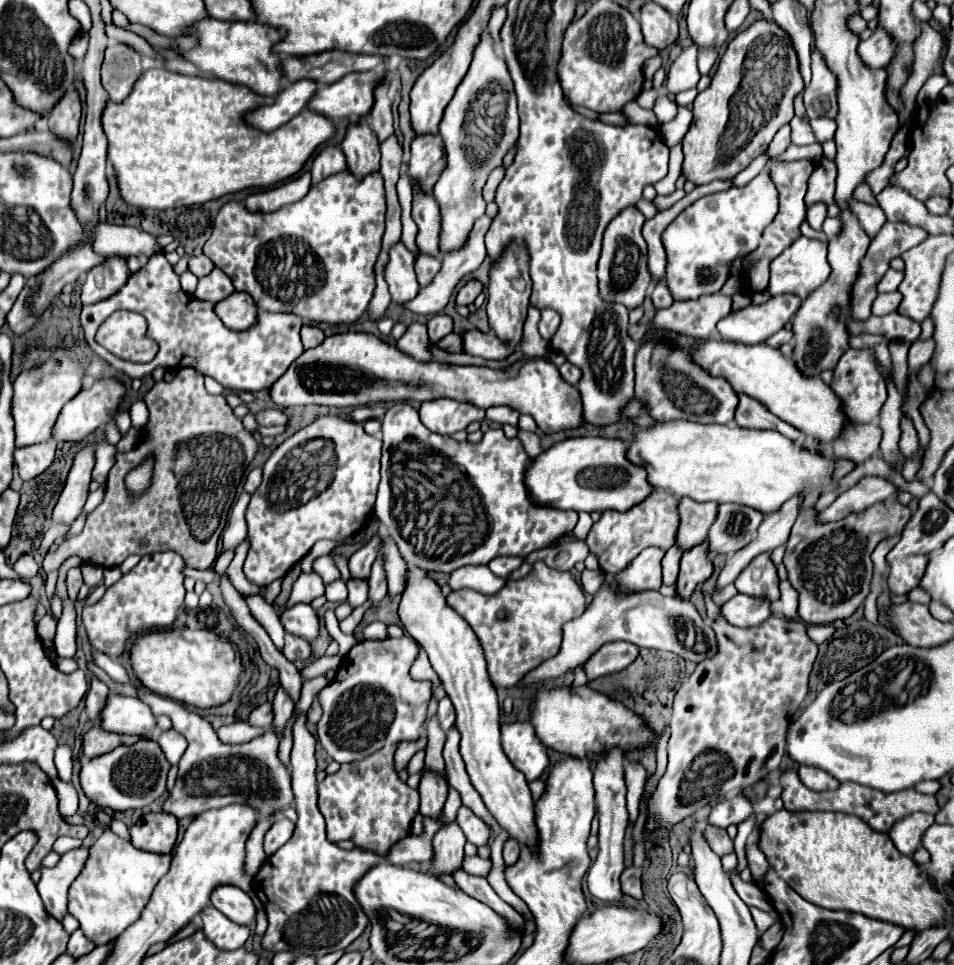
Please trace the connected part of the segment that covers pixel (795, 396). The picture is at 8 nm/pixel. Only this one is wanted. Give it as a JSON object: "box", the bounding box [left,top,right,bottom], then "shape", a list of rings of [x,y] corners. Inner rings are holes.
{"box":[688,341,848,445],"shape":[[[700,341],[694,349],[688,351],[692,361],[706,373],[710,373],[712,377],[724,377],[736,393],[744,393],[764,403],[770,413],[794,425],[806,437],[830,445],[838,437],[838,431],[848,423],[842,413],[840,401],[836,399],[832,389],[822,383],[820,377],[804,375],[794,359],[784,357],[778,349],[768,347],[766,343],[744,345],[728,341]]]}

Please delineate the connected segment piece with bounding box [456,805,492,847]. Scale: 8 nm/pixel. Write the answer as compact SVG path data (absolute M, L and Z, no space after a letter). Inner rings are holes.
M462 805L462 807L458 809L458 819L456 819L456 823L462 825L462 831L464 831L466 839L468 839L470 843L474 843L476 847L490 843L490 841L488 841L488 839L492 837L490 827L488 827L478 815L474 815L468 807Z

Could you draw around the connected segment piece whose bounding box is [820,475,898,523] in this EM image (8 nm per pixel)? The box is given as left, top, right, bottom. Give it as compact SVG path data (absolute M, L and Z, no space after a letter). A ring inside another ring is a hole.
M876 475L862 477L854 487L844 491L830 507L826 507L820 513L820 521L824 521L824 523L826 521L840 521L850 513L864 511L872 503L890 499L896 493L898 493L898 487L884 477L876 477Z

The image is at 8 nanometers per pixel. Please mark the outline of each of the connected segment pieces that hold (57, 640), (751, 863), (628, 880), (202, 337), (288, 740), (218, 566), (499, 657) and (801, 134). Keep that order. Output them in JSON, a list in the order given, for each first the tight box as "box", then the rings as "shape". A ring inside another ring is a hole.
[{"box":[54,575,76,658],"shape":[[[66,575],[58,577],[56,591],[62,597],[62,617],[58,619],[58,631],[54,637],[54,649],[59,657],[73,658],[76,655],[76,613],[74,603],[66,595]]]},{"box":[746,843,770,887],"shape":[[[748,843],[748,845],[746,845],[746,857],[748,857],[748,867],[750,867],[750,871],[752,871],[754,883],[756,883],[758,887],[762,887],[764,875],[766,875],[768,869],[770,869],[768,861],[764,859],[764,853],[762,853],[754,843]]]},{"box":[620,867,642,899],"shape":[[[628,867],[622,877],[620,877],[620,883],[622,883],[622,891],[634,899],[640,899],[642,897],[642,883],[640,883],[640,875],[642,875],[642,869],[640,867]]]},{"box":[80,255,304,391],"shape":[[[154,255],[146,267],[130,275],[128,283],[116,295],[94,305],[84,305],[80,321],[92,351],[98,357],[106,359],[114,369],[126,373],[130,379],[142,379],[144,375],[150,375],[156,367],[164,367],[170,371],[190,367],[204,377],[216,379],[226,389],[260,391],[270,389],[274,381],[286,373],[292,361],[302,355],[304,349],[300,343],[302,319],[296,319],[296,315],[272,315],[268,311],[260,311],[258,315],[260,319],[256,327],[250,327],[248,331],[228,329],[214,313],[214,303],[200,301],[184,293],[178,275],[172,271],[172,265],[166,261],[166,257]],[[118,309],[134,311],[146,317],[148,337],[156,339],[156,343],[160,345],[158,355],[150,363],[128,363],[124,359],[116,359],[114,355],[106,355],[106,351],[100,349],[100,345],[96,343],[94,335],[100,323]]]},{"box":[278,717,294,765],"shape":[[[294,717],[288,721],[288,727],[286,727],[286,731],[280,739],[280,747],[278,747],[278,757],[280,757],[282,765],[284,763],[290,765],[290,749],[292,749],[292,731],[290,729],[292,729],[292,723],[294,723]]]},{"box":[214,549,234,573],"shape":[[[226,549],[226,551],[222,551],[222,553],[218,555],[216,563],[214,563],[214,569],[216,569],[216,573],[220,573],[220,571],[226,571],[226,569],[228,569],[228,565],[230,565],[230,561],[232,561],[232,557],[234,557],[234,549]]]},{"box":[446,561,586,687],"shape":[[[540,561],[534,563],[534,569],[526,577],[516,581],[508,579],[506,585],[494,595],[464,589],[450,593],[446,603],[482,641],[488,675],[496,687],[516,685],[528,671],[554,657],[562,643],[562,623],[576,619],[576,615],[580,615],[580,611],[586,607],[578,577],[568,571],[550,569]]]},{"box":[790,117,814,145],"shape":[[[793,117],[790,121],[790,127],[792,127],[792,143],[796,145],[810,145],[814,143],[814,133],[808,120],[800,119],[799,117]]]}]

